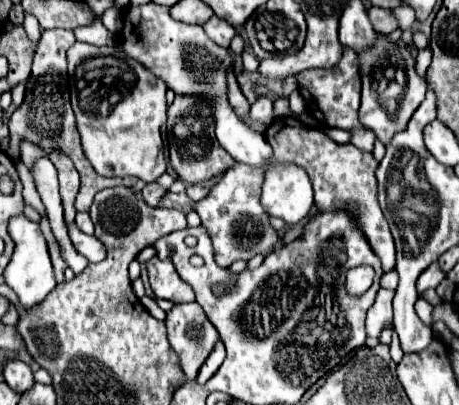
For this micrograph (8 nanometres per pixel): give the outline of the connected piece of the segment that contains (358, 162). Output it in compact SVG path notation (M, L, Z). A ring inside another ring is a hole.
M296 117L274 119L274 123L266 129L264 137L274 151L270 159L272 165L274 163L294 163L308 173L310 183L314 187L314 201L320 211L342 207L342 209L350 209L356 213L358 223L362 223L362 231L366 231L366 239L370 239L374 253L382 261L384 273L392 271L396 267L396 251L394 251L394 239L390 235L388 223L376 199L378 187L376 187L374 171L378 167L378 161L374 159L374 155L354 147L352 143L340 145L332 141L326 133L306 127Z

